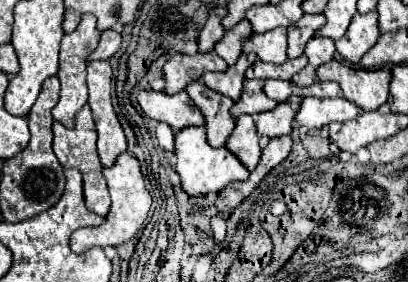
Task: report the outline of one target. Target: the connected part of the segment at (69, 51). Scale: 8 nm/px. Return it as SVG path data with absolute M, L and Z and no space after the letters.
M82 16L82 22L78 24L76 32L66 34L62 44L60 44L60 100L56 104L56 108L52 110L54 120L62 122L66 128L74 126L74 116L78 114L78 110L88 104L88 86L86 86L86 66L88 66L88 56L96 50L96 44L100 42L100 32L96 28L96 16Z

